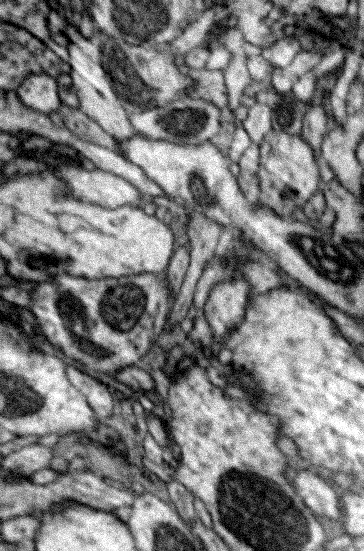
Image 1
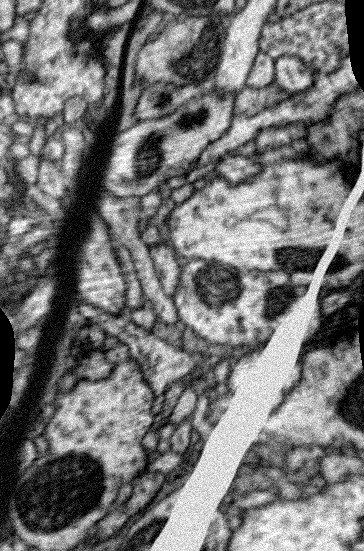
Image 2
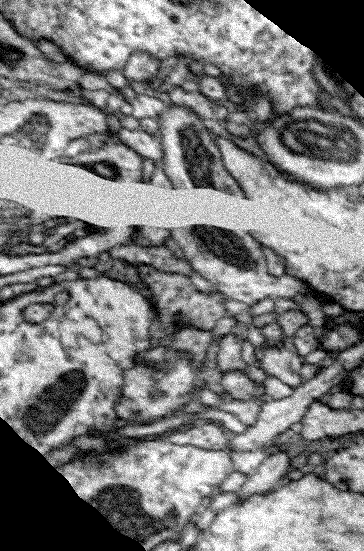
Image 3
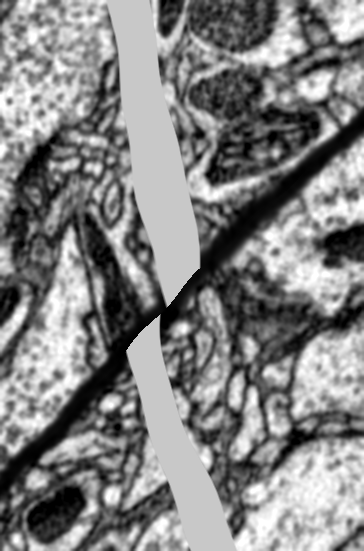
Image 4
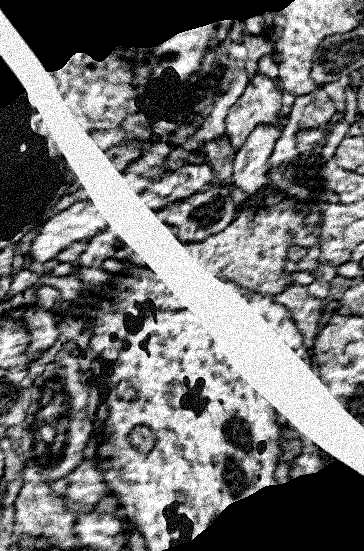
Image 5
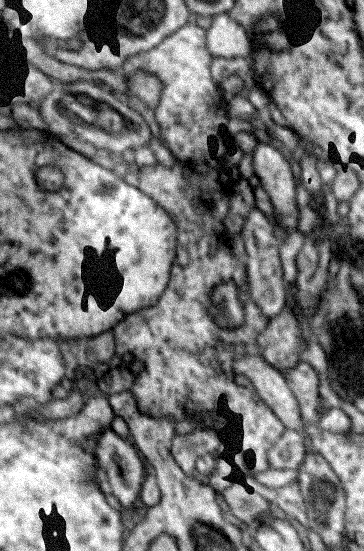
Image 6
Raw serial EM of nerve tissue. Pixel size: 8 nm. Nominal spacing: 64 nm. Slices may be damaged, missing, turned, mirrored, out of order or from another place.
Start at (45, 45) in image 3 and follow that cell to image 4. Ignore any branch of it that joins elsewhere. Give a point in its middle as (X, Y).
(110, 76)

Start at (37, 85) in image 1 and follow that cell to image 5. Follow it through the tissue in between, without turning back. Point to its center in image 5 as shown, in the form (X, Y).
(103, 532)

